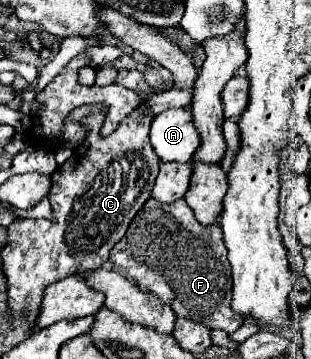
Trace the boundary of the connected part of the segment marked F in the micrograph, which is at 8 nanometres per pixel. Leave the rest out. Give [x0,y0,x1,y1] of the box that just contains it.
[110,199,246,333]

